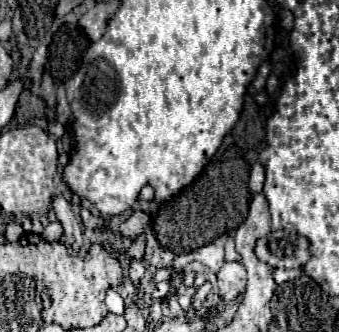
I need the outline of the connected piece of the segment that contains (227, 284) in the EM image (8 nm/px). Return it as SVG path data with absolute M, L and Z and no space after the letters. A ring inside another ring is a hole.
M227 262L217 274L217 290L219 298L225 304L235 300L235 294L243 294L247 286L247 272L241 262Z

